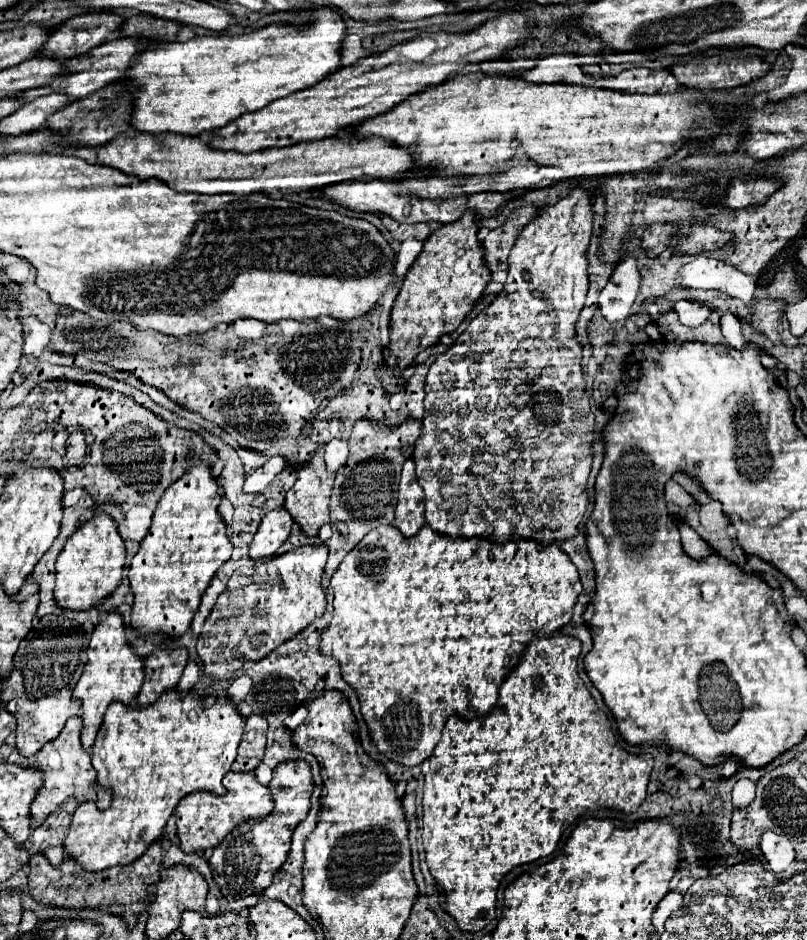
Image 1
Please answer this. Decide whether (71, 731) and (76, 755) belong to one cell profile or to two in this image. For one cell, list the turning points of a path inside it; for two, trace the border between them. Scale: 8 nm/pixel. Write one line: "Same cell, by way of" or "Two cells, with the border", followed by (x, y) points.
Same cell, by way of (75, 743)

